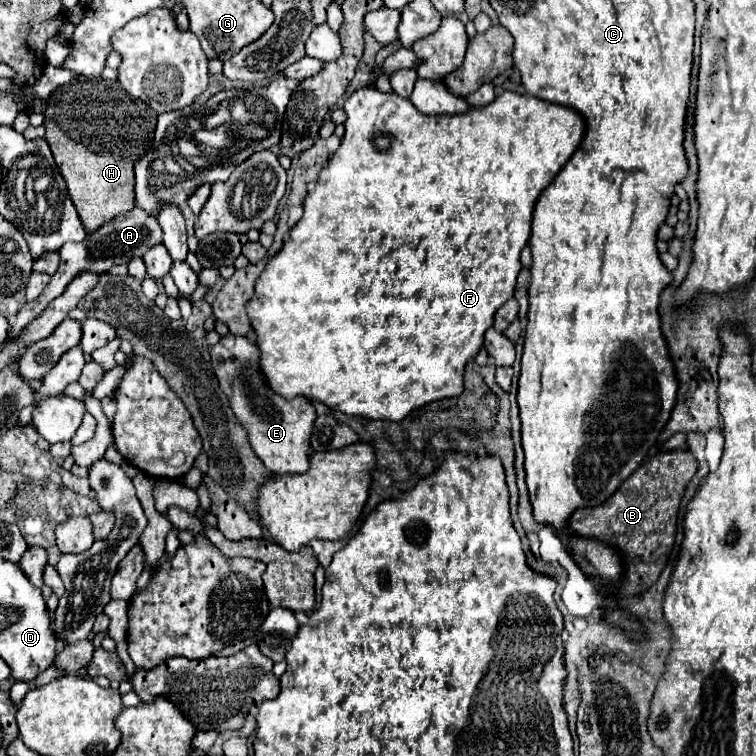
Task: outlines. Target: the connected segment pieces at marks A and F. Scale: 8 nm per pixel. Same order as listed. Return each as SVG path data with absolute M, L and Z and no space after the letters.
M134 207L130 213L124 213L124 215L118 215L116 219L104 223L100 229L96 229L94 233L88 235L88 239L84 239L82 243L64 243L64 247L60 249L60 267L56 271L56 275L52 275L48 287L44 289L44 293L26 303L18 313L16 313L16 319L14 319L14 325L10 329L10 341L16 341L20 337L20 333L34 321L38 319L38 315L44 313L44 309L48 307L48 303L52 303L64 289L66 285L76 277L80 275L82 271L92 271L92 273L104 273L108 271L112 265L118 265L118 263L128 263L132 257L142 257L150 247L154 247L156 243L162 241L162 229L158 225L158 221L154 217L148 217L142 209Z
M366 85L348 97L344 111L348 119L344 123L346 133L342 145L332 153L328 167L322 169L314 191L306 195L304 217L292 229L292 239L268 261L264 273L256 281L256 295L248 305L248 317L262 351L262 373L276 393L288 399L304 395L314 401L322 401L324 393L324 405L330 409L338 407L338 411L346 415L400 421L412 409L444 397L458 397L464 391L462 375L466 361L480 351L484 333L492 327L494 313L512 299L516 277L522 269L520 253L530 239L534 203L578 149L584 139L586 123L582 115L570 107L548 103L532 95L518 95L514 91L504 91L490 105L470 107L466 113L424 115L408 99Z

